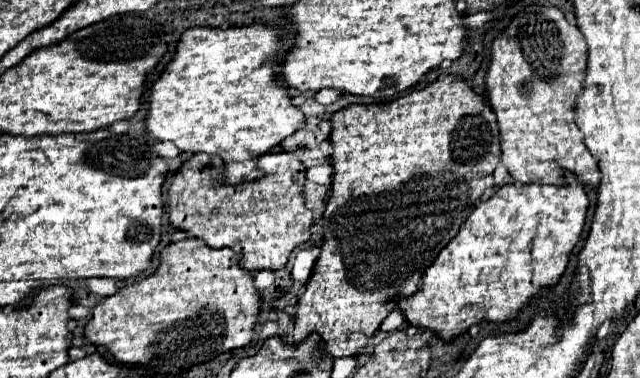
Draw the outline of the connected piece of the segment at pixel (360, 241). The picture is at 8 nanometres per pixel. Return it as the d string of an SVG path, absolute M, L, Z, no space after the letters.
M439 75L437 81L433 81L431 85L423 87L423 89L415 89L395 101L389 103L373 103L373 105L349 105L343 107L339 111L335 111L331 115L331 133L329 133L329 141L333 145L333 155L331 155L331 167L333 167L333 183L331 183L331 191L329 191L329 199L327 199L327 209L323 213L323 243L321 243L321 255L317 257L315 269L311 279L305 285L305 293L299 297L297 303L297 323L295 323L295 343L303 341L307 335L311 333L319 333L321 335L321 351L327 351L331 357L347 357L347 355L359 355L361 349L367 345L367 337L371 337L383 317L373 317L373 305L377 303L393 303L395 297L399 295L411 295L419 289L419 281L423 271L437 259L439 251L449 243L449 239L453 239L463 223L463 219L467 217L467 213L475 207L477 199L483 195L485 189L493 187L493 171L499 163L501 157L501 149L499 149L499 131L497 131L497 119L493 109L487 105L487 101L483 97L479 97L471 85L467 81L463 81L461 77L455 75Z

